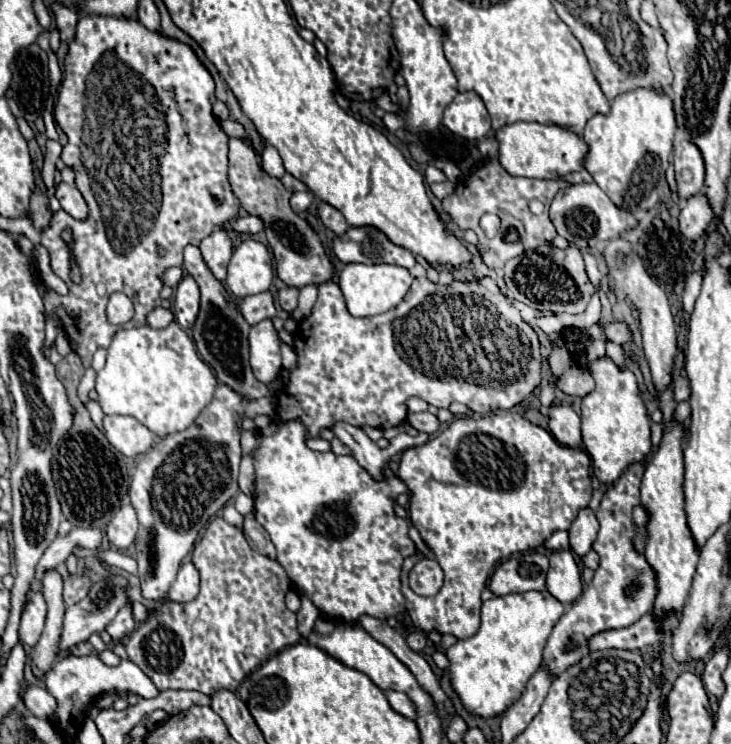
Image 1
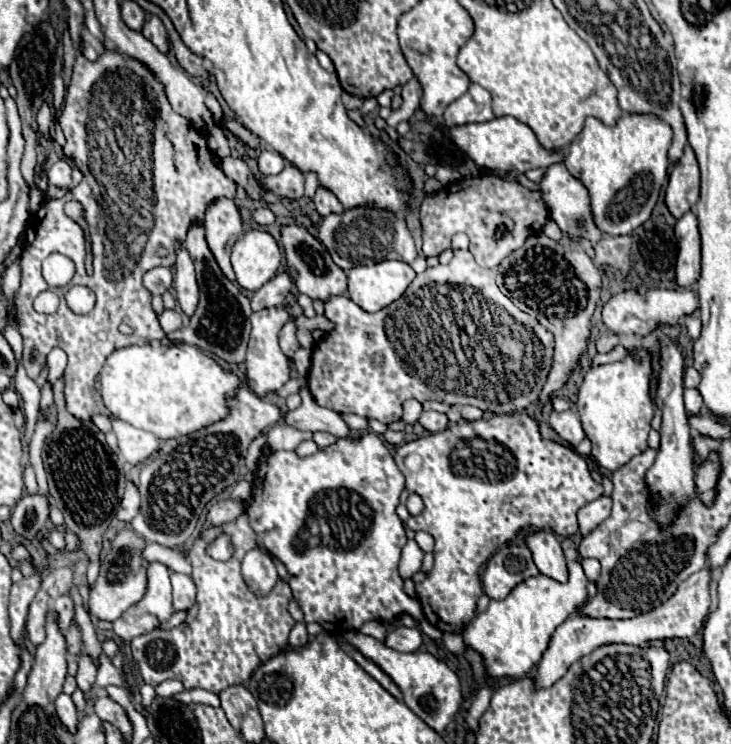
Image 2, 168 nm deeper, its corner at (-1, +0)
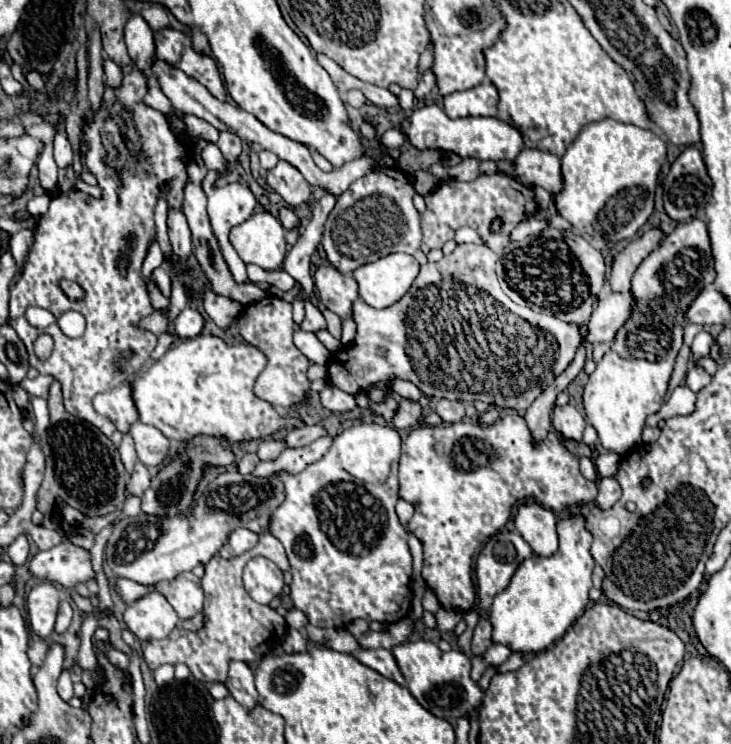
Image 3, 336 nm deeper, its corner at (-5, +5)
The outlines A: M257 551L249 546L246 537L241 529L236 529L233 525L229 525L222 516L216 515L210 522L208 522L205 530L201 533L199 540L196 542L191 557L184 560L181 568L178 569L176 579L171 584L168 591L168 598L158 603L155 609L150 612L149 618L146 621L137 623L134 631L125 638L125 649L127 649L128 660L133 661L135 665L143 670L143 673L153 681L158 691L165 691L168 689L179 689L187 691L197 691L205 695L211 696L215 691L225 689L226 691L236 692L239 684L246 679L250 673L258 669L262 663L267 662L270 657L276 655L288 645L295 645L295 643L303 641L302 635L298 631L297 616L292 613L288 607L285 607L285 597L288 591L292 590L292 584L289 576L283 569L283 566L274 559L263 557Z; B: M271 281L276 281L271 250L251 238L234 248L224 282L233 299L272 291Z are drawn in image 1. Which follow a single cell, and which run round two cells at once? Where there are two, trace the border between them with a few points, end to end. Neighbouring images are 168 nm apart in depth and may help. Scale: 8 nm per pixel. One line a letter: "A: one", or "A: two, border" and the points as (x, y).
A: two, border (190, 557), (192, 563), (199, 571), (198, 592), (191, 600), (185, 602), (167, 599)
B: one

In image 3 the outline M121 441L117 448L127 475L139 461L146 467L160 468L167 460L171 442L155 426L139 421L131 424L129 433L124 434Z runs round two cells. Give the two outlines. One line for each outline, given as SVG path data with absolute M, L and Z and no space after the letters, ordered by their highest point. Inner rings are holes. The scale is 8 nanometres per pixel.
M136 421L131 424L129 435L139 461L146 467L160 468L166 462L171 441L158 428Z
M129 433L124 434L121 441L120 446L117 448L121 457L121 462L124 463L126 473L129 475L134 469L136 462L139 462L139 458L133 447L133 438L130 437Z

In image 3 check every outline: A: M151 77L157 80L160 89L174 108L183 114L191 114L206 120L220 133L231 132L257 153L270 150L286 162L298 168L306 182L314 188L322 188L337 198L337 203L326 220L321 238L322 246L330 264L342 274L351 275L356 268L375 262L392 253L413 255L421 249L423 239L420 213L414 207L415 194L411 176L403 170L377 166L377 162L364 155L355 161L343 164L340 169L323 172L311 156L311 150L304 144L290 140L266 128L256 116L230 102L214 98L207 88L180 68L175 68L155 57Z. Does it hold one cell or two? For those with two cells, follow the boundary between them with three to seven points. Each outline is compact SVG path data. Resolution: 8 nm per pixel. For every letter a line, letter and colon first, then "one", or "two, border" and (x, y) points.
A: two, border (376, 166), (358, 177), (337, 199)

